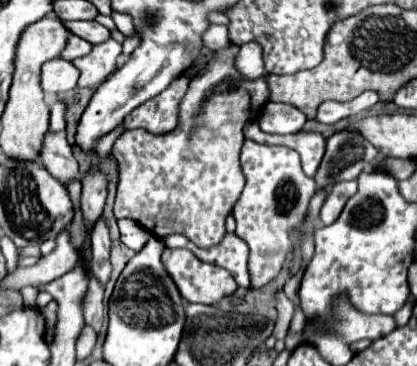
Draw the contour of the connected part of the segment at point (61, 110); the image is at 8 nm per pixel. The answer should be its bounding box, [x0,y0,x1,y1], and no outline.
[50,99,66,131]

